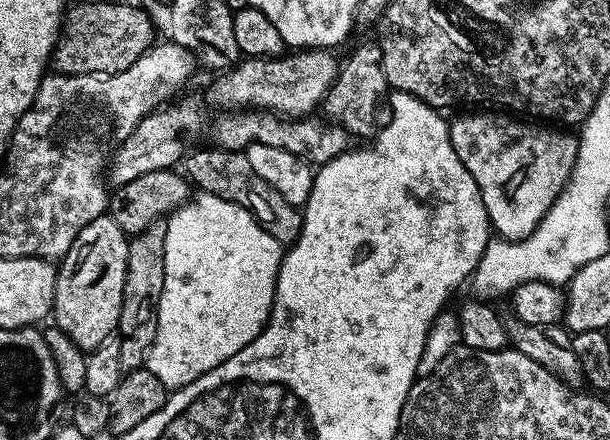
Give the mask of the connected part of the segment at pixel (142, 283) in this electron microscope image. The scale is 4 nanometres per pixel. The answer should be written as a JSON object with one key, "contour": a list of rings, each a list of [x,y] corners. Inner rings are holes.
{"contour":[[[158,221],[147,225],[143,233],[132,236],[129,241],[129,264],[123,285],[123,305],[119,324],[119,361],[125,371],[135,371],[146,366],[153,342],[157,340],[161,294],[163,293],[163,253],[165,234],[169,232],[168,222]]]}

